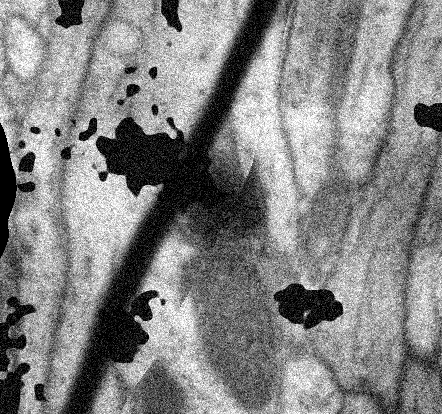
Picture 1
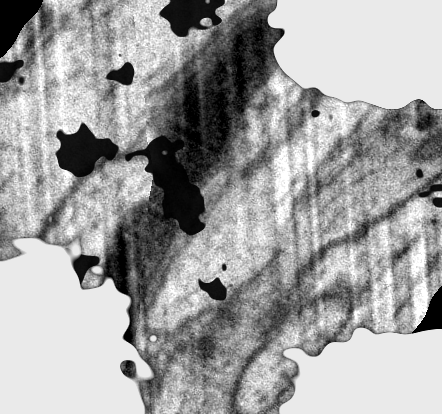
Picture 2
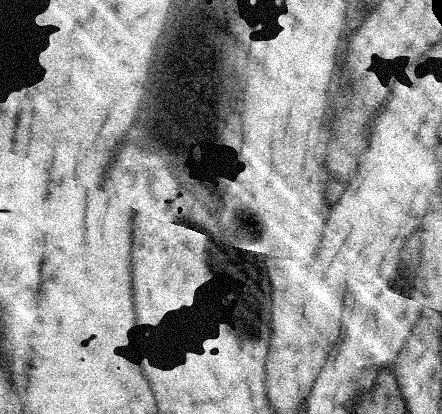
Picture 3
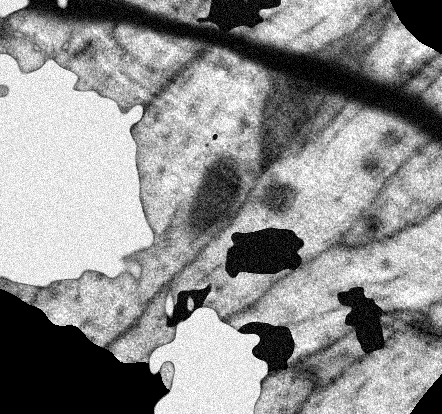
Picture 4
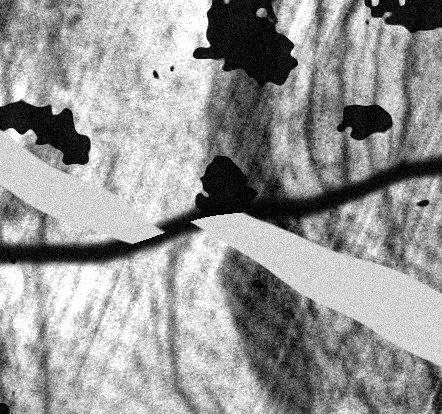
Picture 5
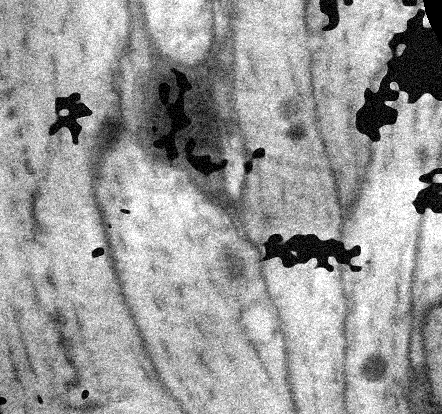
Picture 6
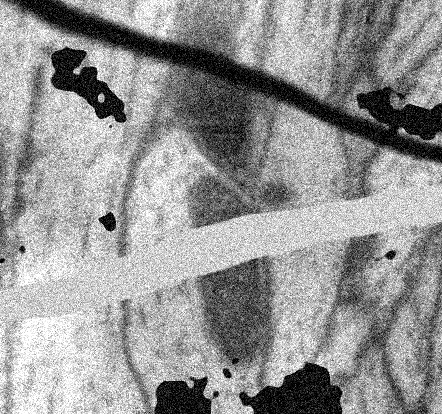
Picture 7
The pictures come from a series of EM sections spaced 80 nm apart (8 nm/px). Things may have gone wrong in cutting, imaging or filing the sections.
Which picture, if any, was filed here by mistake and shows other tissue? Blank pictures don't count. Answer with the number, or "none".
none

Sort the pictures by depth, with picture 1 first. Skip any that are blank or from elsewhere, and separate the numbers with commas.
1, 5, 2, 7, 3, 4, 6

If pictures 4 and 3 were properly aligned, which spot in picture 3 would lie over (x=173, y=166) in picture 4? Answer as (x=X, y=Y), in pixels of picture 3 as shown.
(x=186, y=289)

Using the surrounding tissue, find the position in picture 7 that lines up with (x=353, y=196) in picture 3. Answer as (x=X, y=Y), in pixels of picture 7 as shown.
(x=378, y=164)

